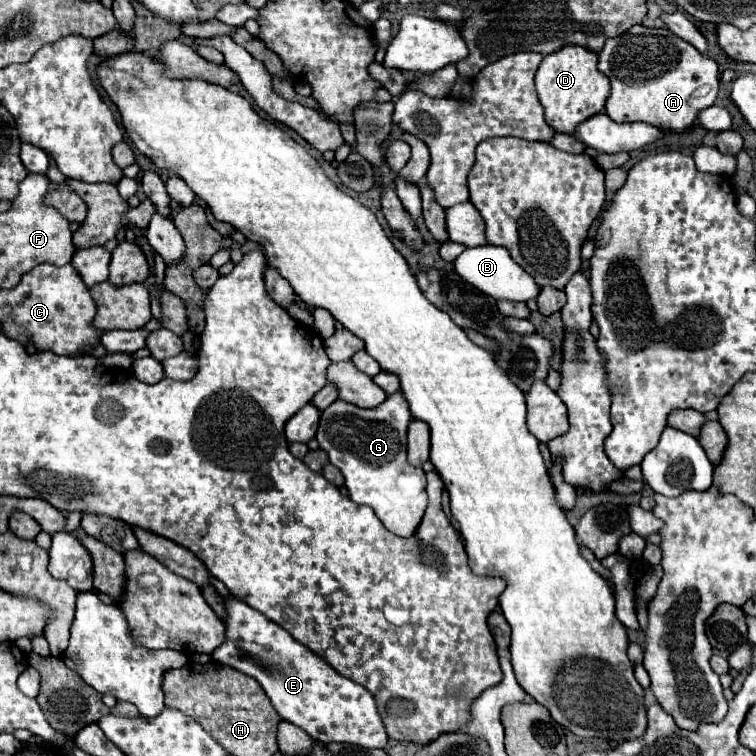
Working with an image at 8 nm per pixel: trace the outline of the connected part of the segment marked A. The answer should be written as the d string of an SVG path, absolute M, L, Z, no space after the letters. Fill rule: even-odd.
M635 25L627 33L607 39L599 53L599 71L615 73L609 77L611 97L605 105L605 113L613 121L643 121L669 133L687 133L695 125L697 113L711 107L719 91L717 63L669 29Z

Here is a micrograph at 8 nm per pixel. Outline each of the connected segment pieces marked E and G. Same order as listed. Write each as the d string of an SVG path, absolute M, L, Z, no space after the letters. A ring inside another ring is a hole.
M237 597L225 601L227 639L211 657L259 681L281 719L301 727L321 743L353 743L365 749L383 749L387 733L375 707L373 695L355 681L339 675L311 649L295 641L283 627L269 621Z
M393 393L375 409L361 409L345 401L335 401L331 403L323 413L321 413L321 423L317 429L317 443L321 449L327 451L329 461L343 473L345 477L345 487L349 491L349 497L359 503L367 505L375 511L375 515L381 519L381 523L395 535L401 537L411 537L427 509L427 493L425 493L425 471L417 469L407 461L407 427L411 421L411 413L407 409L407 401L403 393Z

